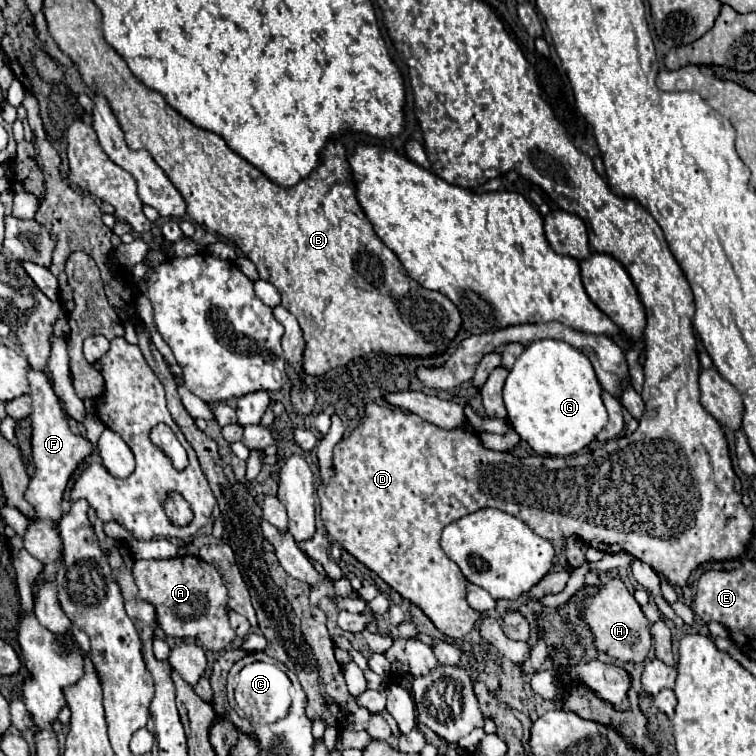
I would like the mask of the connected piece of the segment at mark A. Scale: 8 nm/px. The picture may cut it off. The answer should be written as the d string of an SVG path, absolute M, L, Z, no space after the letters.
M187 554L179 558L169 558L169 560L135 560L133 566L133 578L139 588L139 598L153 604L157 612L157 624L165 632L165 636L171 638L191 638L197 644L201 644L207 650L223 650L235 640L235 632L229 626L227 620L227 590L225 584L221 582L219 572L209 566L207 562Z

